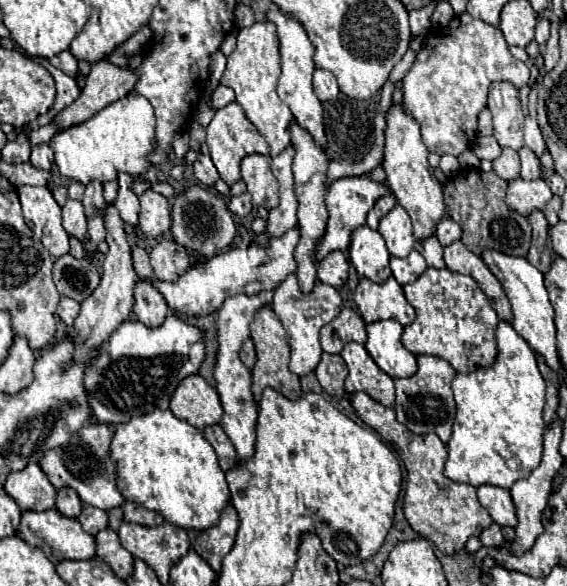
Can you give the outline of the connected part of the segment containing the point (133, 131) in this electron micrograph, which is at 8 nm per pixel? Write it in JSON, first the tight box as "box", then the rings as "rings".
{"box":[49,91,157,185],"rings":[[[129,91],[125,97],[109,103],[87,121],[59,131],[49,141],[49,147],[55,153],[55,165],[59,167],[61,175],[83,185],[95,179],[99,183],[117,181],[119,173],[129,173],[133,179],[141,177],[149,171],[151,163],[147,157],[155,153],[157,147],[153,107],[145,97]]]}

